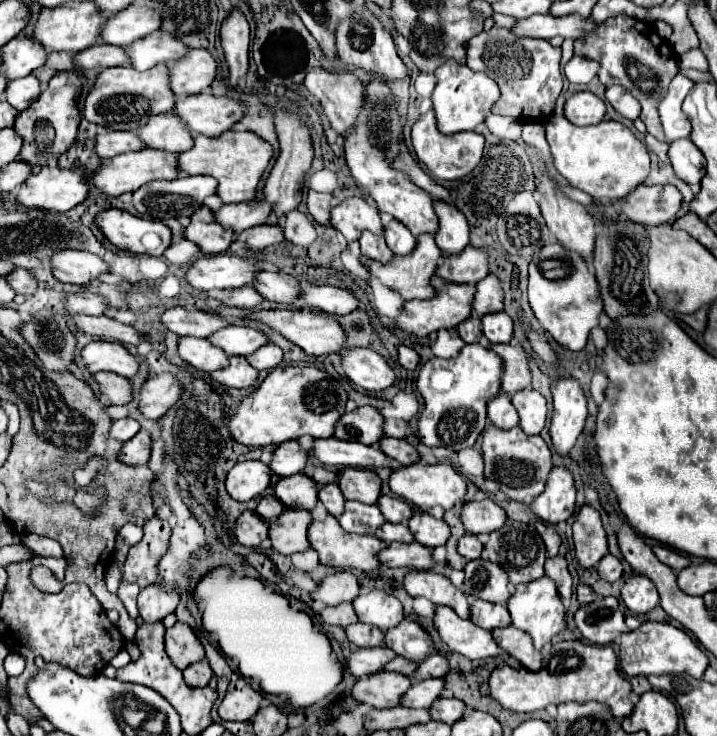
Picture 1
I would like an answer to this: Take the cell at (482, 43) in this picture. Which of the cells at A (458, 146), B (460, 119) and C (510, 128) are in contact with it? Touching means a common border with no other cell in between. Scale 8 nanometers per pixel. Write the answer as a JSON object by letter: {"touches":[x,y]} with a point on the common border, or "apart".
{"A":"apart","B":{"touches":[489,77]},"C":{"touches":[509,115]}}

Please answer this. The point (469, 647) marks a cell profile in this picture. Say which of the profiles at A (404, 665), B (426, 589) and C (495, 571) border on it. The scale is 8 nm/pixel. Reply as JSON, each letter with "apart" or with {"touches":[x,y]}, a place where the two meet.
{"A":"apart","B":{"touches":[453,611]},"C":"apart"}

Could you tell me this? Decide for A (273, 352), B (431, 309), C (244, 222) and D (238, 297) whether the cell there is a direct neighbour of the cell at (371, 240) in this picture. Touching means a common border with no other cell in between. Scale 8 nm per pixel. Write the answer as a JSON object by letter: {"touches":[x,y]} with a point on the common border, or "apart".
{"A":"apart","B":"apart","C":"apart","D":"apart"}

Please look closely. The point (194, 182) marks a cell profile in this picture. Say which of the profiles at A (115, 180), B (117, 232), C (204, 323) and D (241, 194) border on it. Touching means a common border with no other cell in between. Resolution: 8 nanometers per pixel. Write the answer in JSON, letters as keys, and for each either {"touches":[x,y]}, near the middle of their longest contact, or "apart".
{"A":{"touches":[157,179]},"B":{"touches":[150,218]},"C":"apart","D":{"touches":[207,175]}}

